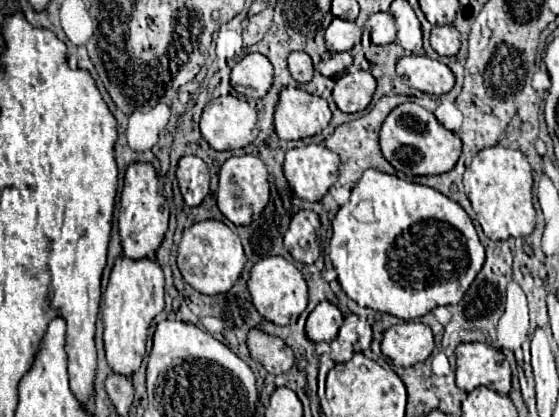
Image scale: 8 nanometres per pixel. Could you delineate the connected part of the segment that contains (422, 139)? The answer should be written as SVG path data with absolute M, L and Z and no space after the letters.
M402 103L390 111L380 129L382 155L404 175L440 175L450 171L462 151L462 141L456 133L448 131L434 113L416 103Z

